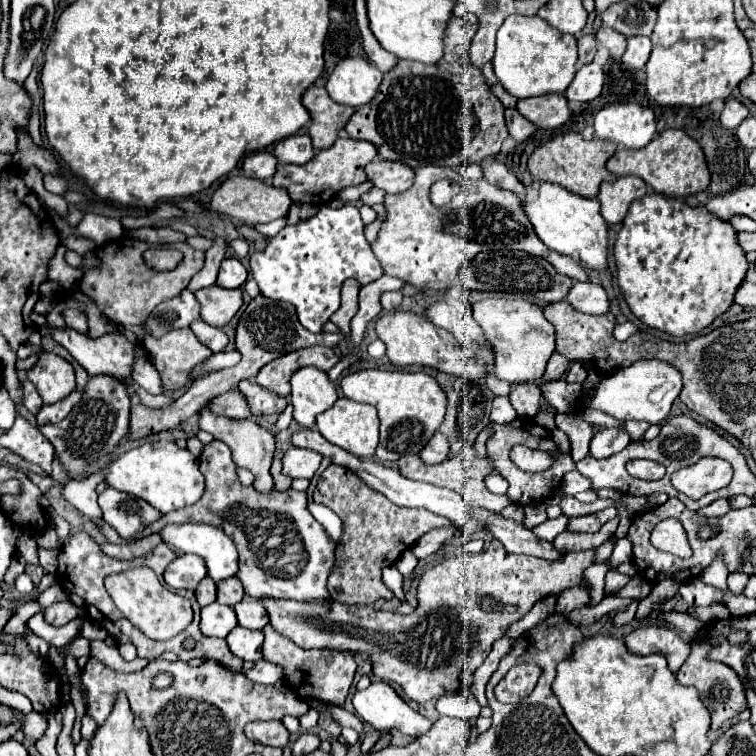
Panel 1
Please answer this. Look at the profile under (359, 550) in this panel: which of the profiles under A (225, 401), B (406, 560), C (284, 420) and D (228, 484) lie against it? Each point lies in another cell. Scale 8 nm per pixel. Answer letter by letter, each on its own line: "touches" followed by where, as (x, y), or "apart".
A: apart
B: touches (401, 554)
C: apart
D: touches (329, 576)

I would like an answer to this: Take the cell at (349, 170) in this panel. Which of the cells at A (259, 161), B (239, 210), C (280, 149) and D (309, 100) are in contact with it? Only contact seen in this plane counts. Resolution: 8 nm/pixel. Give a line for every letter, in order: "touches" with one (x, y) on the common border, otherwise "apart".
A: touches (275, 171)
B: touches (285, 189)
C: touches (298, 164)
D: touches (327, 147)

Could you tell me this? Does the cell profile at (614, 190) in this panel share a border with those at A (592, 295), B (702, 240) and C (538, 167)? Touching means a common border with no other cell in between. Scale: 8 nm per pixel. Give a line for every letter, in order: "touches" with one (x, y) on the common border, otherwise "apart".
A: apart
B: touches (631, 204)
C: touches (603, 182)

